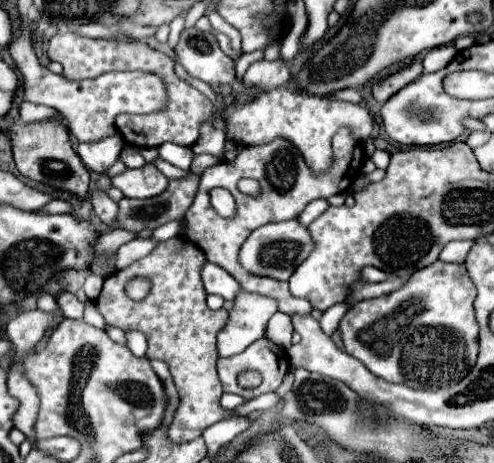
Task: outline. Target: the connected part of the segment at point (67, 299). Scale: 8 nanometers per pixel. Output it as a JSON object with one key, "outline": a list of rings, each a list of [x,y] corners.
{"outline":[[[59,293],[57,295],[57,303],[59,303],[59,307],[61,307],[65,317],[69,317],[69,319],[83,319],[83,303],[77,301],[75,295]]]}

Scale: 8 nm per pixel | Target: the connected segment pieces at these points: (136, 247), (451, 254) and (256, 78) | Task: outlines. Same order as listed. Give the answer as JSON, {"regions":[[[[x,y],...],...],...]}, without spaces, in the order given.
{"regions":[[[[153,237],[133,239],[133,241],[125,243],[125,245],[121,245],[119,251],[117,251],[117,269],[127,267],[131,261],[135,261],[135,259],[139,259],[139,257],[145,257],[145,255],[151,253],[157,245],[159,245],[159,241],[153,239]]],[[[451,241],[451,243],[447,243],[447,245],[443,247],[439,259],[441,259],[441,261],[447,261],[447,263],[463,263],[471,249],[472,243],[475,243],[475,241]]],[[[261,59],[261,61],[255,61],[247,69],[243,79],[247,81],[247,85],[255,85],[261,91],[271,91],[271,89],[285,85],[289,77],[291,77],[289,65],[283,59],[275,59],[275,61]]]]}

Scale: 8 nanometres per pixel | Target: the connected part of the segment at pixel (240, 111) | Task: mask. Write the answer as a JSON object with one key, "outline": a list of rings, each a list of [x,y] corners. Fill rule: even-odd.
{"outline":[[[283,89],[283,93],[261,93],[255,101],[249,101],[237,107],[227,117],[227,141],[233,145],[265,145],[275,137],[287,139],[293,143],[303,155],[305,163],[315,175],[325,173],[333,165],[333,147],[331,141],[341,127],[349,127],[353,137],[363,137],[367,141],[373,131],[373,117],[363,105],[355,105],[339,99],[323,99],[311,95],[299,95],[291,89]]]}

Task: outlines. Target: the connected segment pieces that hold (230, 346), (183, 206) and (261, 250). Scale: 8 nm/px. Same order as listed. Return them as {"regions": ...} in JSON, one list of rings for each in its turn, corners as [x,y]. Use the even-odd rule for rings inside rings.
{"regions":[[[[241,291],[235,299],[235,309],[229,313],[229,321],[217,335],[217,351],[223,357],[231,357],[247,349],[251,343],[265,335],[267,321],[277,311],[277,301],[267,295]]],[[[209,153],[195,155],[189,175],[183,177],[183,179],[169,179],[169,185],[161,195],[149,197],[149,199],[127,199],[127,197],[123,197],[119,201],[119,223],[121,223],[121,227],[139,233],[143,229],[157,229],[157,227],[161,227],[169,221],[183,221],[187,209],[191,207],[191,203],[193,203],[193,199],[199,191],[199,179],[201,179],[203,171],[207,167],[213,167],[213,165],[221,163],[221,161],[223,161],[223,157],[215,157],[215,155],[209,155]]],[[[289,219],[289,221],[279,221],[279,223],[269,223],[259,229],[255,229],[247,241],[243,243],[239,251],[239,261],[241,265],[255,275],[265,275],[265,277],[275,277],[275,279],[289,279],[291,273],[295,271],[297,265],[301,265],[309,253],[315,249],[315,241],[305,225],[301,225],[299,219]]]]}

